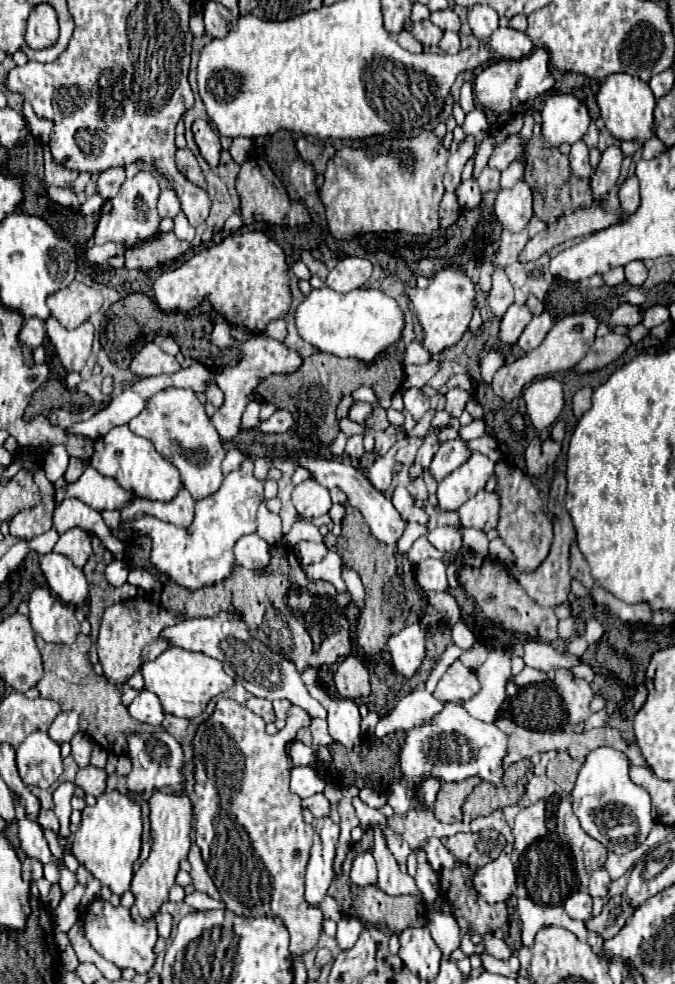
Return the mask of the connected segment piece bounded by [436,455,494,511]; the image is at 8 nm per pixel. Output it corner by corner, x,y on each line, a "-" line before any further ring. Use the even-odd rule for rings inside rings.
478,455
478,467
458,467
438,483
438,503
446,511
456,511
462,503
484,489
494,463
486,455

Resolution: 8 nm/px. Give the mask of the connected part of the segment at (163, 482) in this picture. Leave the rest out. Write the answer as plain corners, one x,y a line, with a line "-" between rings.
128,425
114,427
112,431
108,431
96,441
94,449
96,451
90,459
90,465
94,465
98,473
114,477
114,481
118,481
122,489
130,489
136,497
144,497
150,501
172,501
182,489
178,469
168,459
164,459
148,439
134,435

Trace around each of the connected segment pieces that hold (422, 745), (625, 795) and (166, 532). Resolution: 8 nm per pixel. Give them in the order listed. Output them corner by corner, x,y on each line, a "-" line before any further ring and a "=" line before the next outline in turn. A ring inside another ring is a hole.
446,703
444,711
436,715
430,723
410,729
406,743
400,751
400,763
414,767
414,783
428,775
440,777
440,781
462,781
472,775
502,787
504,757
508,753
508,737
494,723
484,723
474,719
462,705
=
598,747
586,755
586,759
578,771
578,779
576,779
576,785
572,789
572,811
580,819
582,829
590,837
600,841
602,845
608,845
608,835
606,835
606,825
600,823
596,817
598,809
614,809
618,805
622,805
624,811
630,813
638,823
636,843
642,843
654,825
654,819
650,815
650,795
644,793
644,797
642,797
640,793
634,791
634,787
638,787
638,785
634,785
630,781
628,769
630,769
630,761
622,751
616,751
610,747
-
626,787
630,787
630,789
626,789
-
596,823
598,823
598,829
596,829
=
246,459
238,471
232,471
224,477
222,487
196,503
196,515
188,529
176,529
170,523
164,523
156,517
144,515
134,523
122,523
112,533
118,539
126,539
134,533
148,535
152,539
150,561
158,573
172,579
176,585
184,589
202,589
206,585
216,585
230,577
232,569
236,567
234,559
234,545
242,535
256,531
256,509
264,499
264,481
258,481
254,475
254,461

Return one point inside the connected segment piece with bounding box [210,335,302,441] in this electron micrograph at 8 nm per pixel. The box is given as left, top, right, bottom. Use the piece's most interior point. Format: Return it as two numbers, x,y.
261,356

